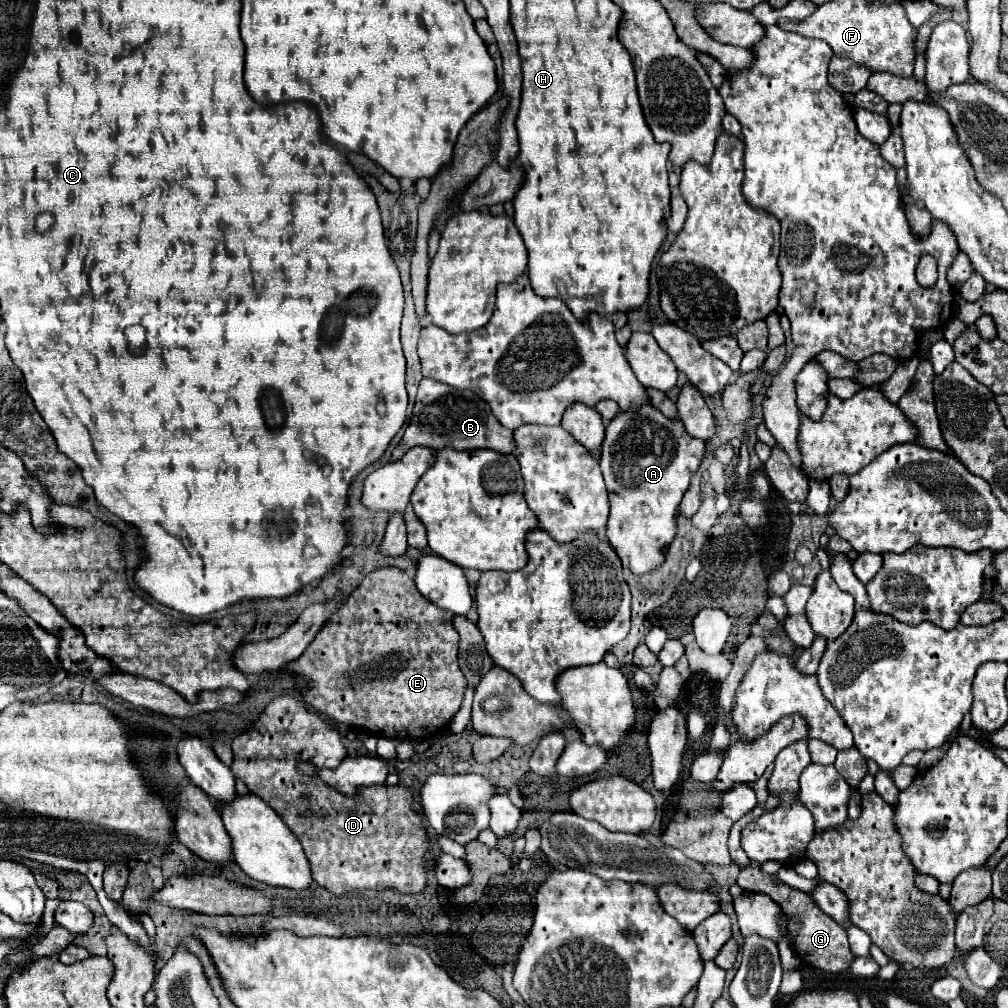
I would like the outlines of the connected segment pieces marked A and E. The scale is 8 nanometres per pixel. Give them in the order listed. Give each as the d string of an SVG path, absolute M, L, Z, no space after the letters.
M653 404L619 412L607 424L599 460L611 502L607 538L623 566L631 572L643 574L663 562L667 544L675 536L677 506L705 452L705 440L689 436L681 418L667 418Z
M381 568L371 572L361 586L347 598L347 602L339 608L337 614L331 616L331 620L325 624L325 628L317 634L317 638L309 644L309 648L301 654L301 658L293 660L287 664L287 672L289 674L303 674L307 678L311 678L311 690L307 690L303 696L305 700L313 700L313 708L321 714L327 714L329 718L333 718L339 724L347 724L353 728L365 728L363 732L369 732L371 736L379 734L379 736L387 736L393 740L411 740L407 738L413 730L423 730L425 734L437 734L443 726L449 728L453 716L461 710L461 702L463 702L463 692L467 686L467 680L457 664L457 642L459 642L459 634L455 632L453 624L453 614L447 610L437 608L435 604L431 604L427 598L421 596L421 592L415 588L413 578L409 578L403 570L399 568Z

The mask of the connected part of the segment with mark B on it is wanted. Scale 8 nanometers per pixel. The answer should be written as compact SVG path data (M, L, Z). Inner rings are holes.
M423 378L419 382L411 422L405 430L403 440L393 450L391 460L397 462L409 448L415 448L415 446L425 446L431 450L439 450L439 448L453 448L453 450L489 448L489 450L509 454L509 452L513 452L515 442L511 436L511 430L503 428L499 424L499 420L495 420L495 416L491 414L491 410L487 408L487 404L483 400L479 400L471 392L461 392L461 390L455 390L455 388L441 384L437 380Z

